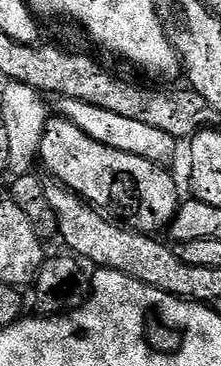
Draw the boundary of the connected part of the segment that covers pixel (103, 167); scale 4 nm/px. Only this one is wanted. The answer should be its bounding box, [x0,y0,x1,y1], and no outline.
[39,116,178,235]

